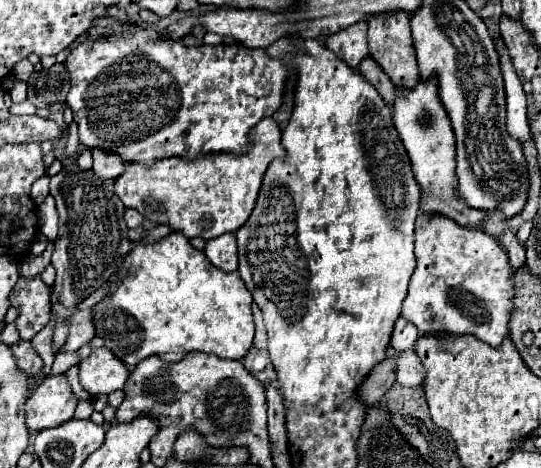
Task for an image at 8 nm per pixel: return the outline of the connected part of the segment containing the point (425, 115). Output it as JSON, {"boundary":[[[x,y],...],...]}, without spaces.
{"boundary":[[[420,81],[410,91],[396,91],[394,103],[394,125],[398,135],[408,151],[414,177],[422,187],[420,207],[422,211],[440,211],[442,215],[458,221],[458,225],[466,225],[468,229],[484,231],[484,211],[468,209],[464,201],[456,193],[456,157],[454,157],[454,131],[450,127],[450,119],[440,103],[436,81]]]}

